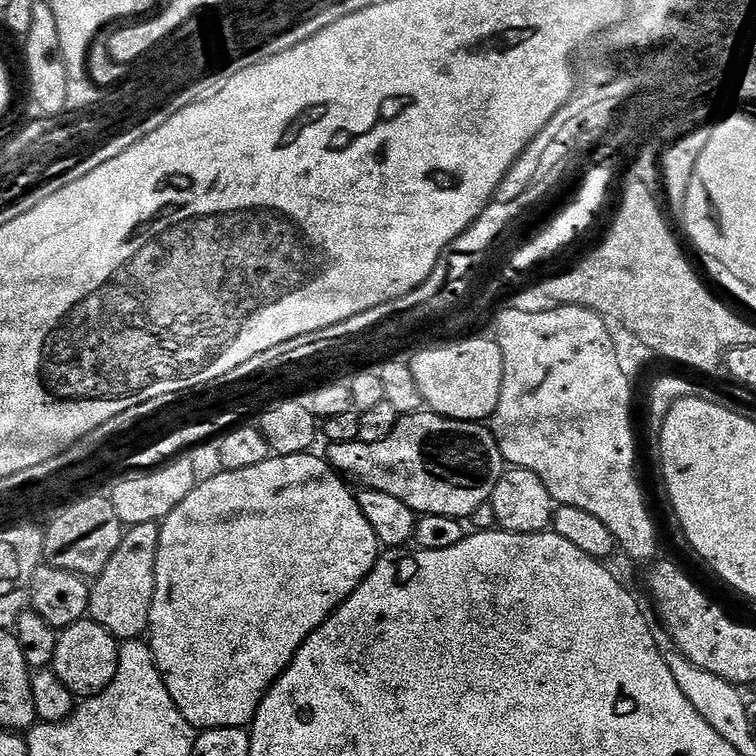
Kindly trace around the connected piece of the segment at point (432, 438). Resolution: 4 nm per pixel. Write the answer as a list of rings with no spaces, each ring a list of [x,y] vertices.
[[[423,410],[421,412],[401,415],[400,421],[394,426],[394,434],[390,434],[390,438],[385,438],[382,442],[370,442],[363,444],[361,440],[354,442],[342,442],[341,444],[328,444],[326,450],[326,459],[332,465],[335,472],[339,472],[341,476],[349,481],[357,480],[358,483],[364,484],[365,489],[373,488],[382,494],[391,494],[394,498],[399,498],[401,502],[406,502],[406,506],[410,506],[417,514],[429,516],[430,514],[442,514],[443,516],[455,516],[457,518],[469,518],[483,504],[489,503],[494,494],[494,486],[498,486],[500,479],[504,477],[506,471],[506,461],[500,452],[500,447],[495,436],[483,423],[473,422],[471,420],[451,420],[445,416],[431,410]]]

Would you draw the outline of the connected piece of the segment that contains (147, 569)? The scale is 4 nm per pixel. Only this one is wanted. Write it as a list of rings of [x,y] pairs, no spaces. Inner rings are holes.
[[[146,522],[131,525],[125,531],[118,550],[106,562],[106,570],[91,581],[88,594],[88,616],[102,625],[117,641],[138,640],[147,633],[150,610],[156,589],[156,559],[160,545],[160,524]]]

